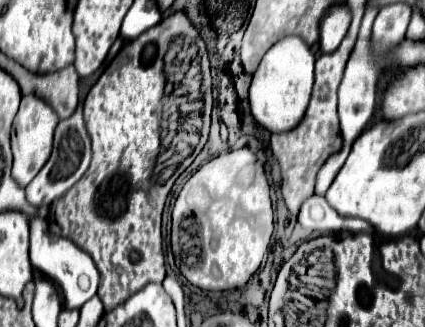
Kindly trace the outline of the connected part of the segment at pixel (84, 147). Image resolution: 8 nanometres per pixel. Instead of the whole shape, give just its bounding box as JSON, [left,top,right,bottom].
[25,105,91,207]

